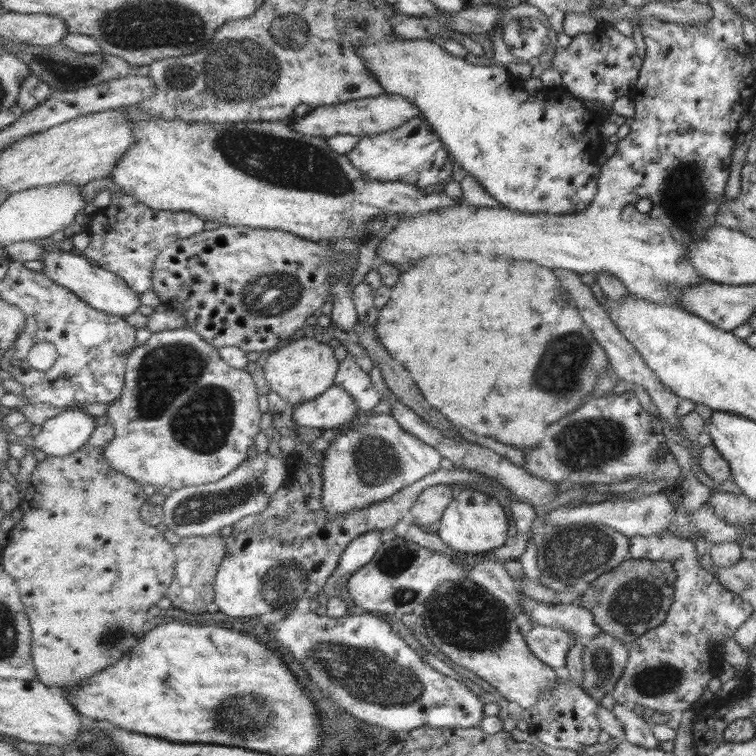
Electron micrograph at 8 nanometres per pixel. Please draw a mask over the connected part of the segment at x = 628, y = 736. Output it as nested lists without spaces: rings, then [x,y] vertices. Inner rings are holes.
[[[616,701],[612,710],[625,727],[625,738],[623,738],[625,741],[638,747],[658,748],[657,740],[654,738],[646,718],[635,717],[630,706]]]

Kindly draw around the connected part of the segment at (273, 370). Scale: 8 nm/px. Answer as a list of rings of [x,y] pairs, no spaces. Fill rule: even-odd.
[[[304,336],[271,354],[262,368],[270,391],[277,392],[283,400],[296,407],[317,399],[336,385],[340,362],[329,343]]]

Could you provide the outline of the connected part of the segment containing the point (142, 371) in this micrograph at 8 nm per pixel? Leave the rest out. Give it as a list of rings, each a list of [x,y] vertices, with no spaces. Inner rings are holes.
[[[178,328],[175,330],[162,330],[152,333],[150,338],[139,345],[136,351],[129,353],[128,366],[126,369],[126,380],[121,398],[113,401],[106,411],[108,425],[115,429],[115,438],[111,443],[104,446],[104,458],[108,460],[111,468],[126,474],[129,478],[136,480],[141,486],[152,484],[157,489],[169,486],[172,491],[180,490],[185,486],[197,486],[209,484],[224,479],[228,474],[236,471],[249,456],[249,448],[255,444],[255,436],[261,430],[261,412],[259,411],[259,392],[255,386],[255,380],[251,376],[251,369],[234,368],[220,356],[220,349],[215,348],[204,337],[190,329]]]

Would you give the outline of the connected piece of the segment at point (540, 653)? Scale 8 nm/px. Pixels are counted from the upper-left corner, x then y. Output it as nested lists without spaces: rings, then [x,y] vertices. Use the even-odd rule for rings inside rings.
[[[537,624],[525,636],[533,654],[555,669],[565,668],[569,649],[583,641],[565,630]]]

